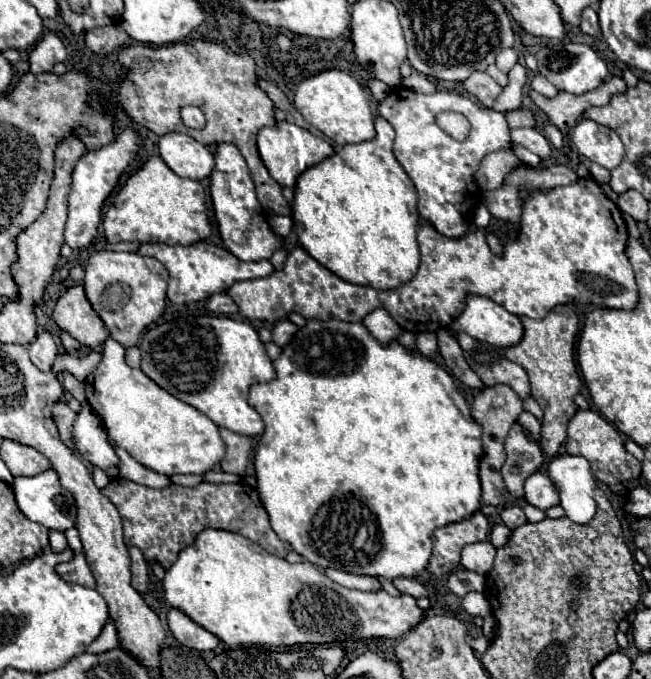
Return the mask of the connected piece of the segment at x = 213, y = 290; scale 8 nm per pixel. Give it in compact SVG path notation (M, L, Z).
M198 242L198 244L190 244L190 246L140 244L140 248L136 252L140 252L142 256L156 258L168 270L168 274L170 274L170 294L168 294L168 298L174 304L200 302L200 300L206 300L206 298L210 298L214 294L226 292L236 282L270 276L270 272L274 272L274 268L272 268L272 264L268 260L240 262L226 248L220 248L220 246L214 246L214 244L208 244L208 242Z

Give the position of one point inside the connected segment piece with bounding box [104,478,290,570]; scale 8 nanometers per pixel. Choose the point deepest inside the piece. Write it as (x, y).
(161, 522)

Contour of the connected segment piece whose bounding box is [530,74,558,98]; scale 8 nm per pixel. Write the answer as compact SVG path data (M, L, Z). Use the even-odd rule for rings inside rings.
M534 76L532 78L532 82L530 82L530 86L536 90L536 92L540 92L540 94L544 94L546 98L552 98L552 96L556 96L558 94L558 90L544 78L544 76Z

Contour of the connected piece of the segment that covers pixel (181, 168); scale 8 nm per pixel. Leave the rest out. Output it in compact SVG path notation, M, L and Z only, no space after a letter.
M164 134L158 148L162 160L182 178L202 180L214 170L212 152L186 134Z

